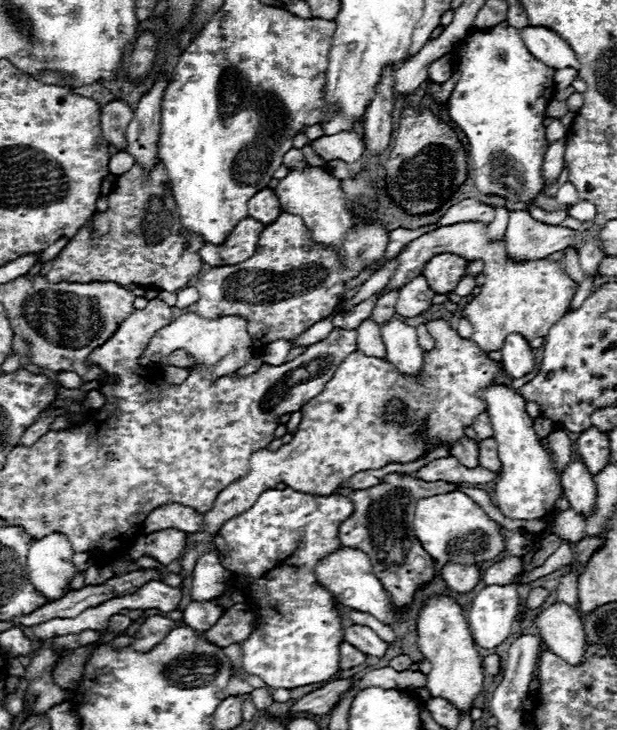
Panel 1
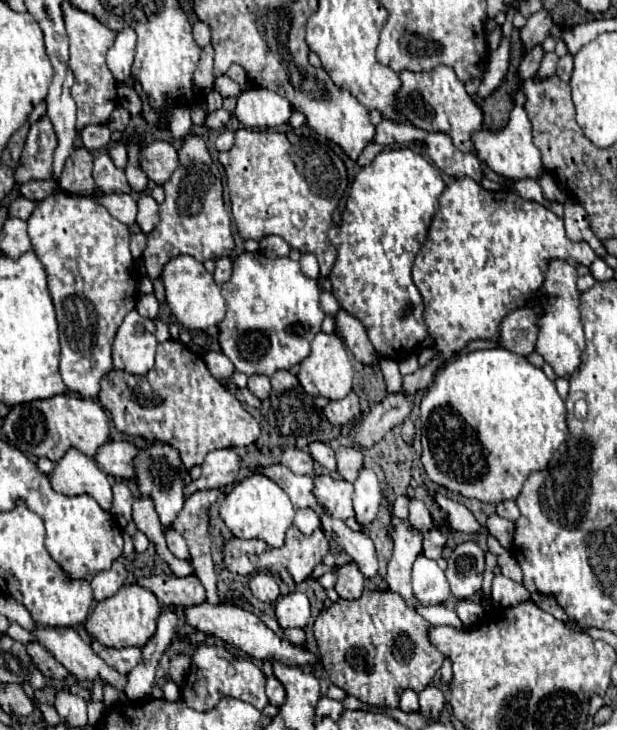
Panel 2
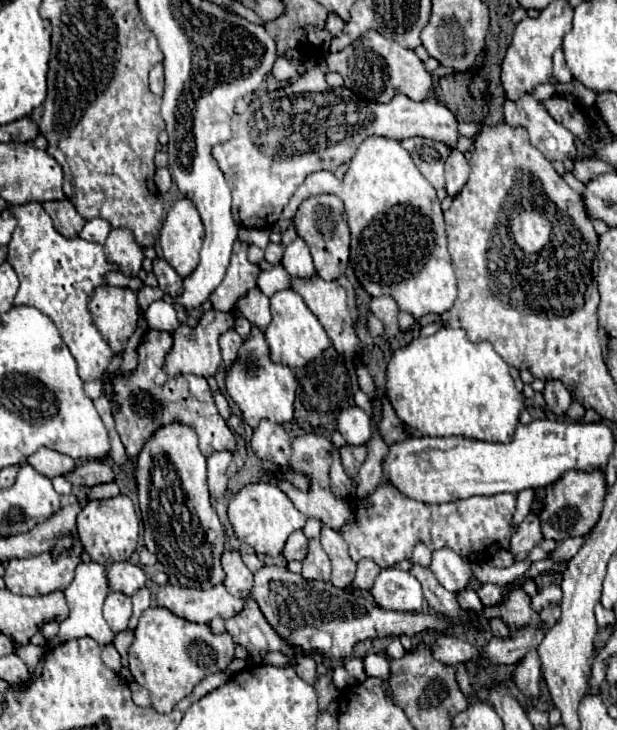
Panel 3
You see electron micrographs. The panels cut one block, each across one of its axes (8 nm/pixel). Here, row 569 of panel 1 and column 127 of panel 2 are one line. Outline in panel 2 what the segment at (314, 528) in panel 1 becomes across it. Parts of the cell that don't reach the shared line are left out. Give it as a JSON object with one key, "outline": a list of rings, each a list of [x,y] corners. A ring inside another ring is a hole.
{"outline":[[[52,192],[28,218],[32,250],[48,276],[60,328],[60,374],[70,392],[96,398],[100,378],[112,370],[112,342],[126,314],[136,306],[138,276],[130,256],[130,230],[98,200]]]}

